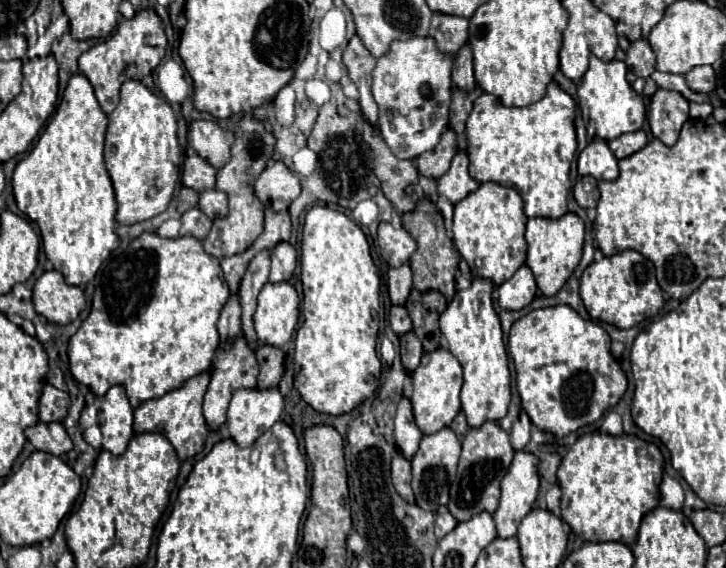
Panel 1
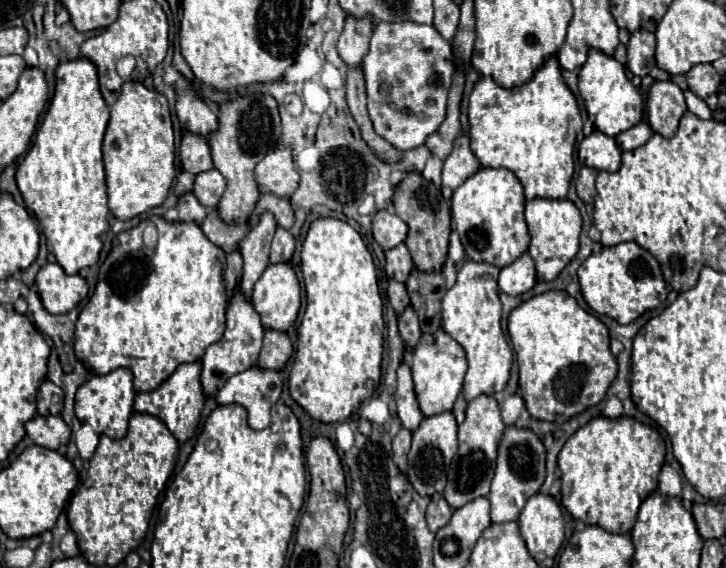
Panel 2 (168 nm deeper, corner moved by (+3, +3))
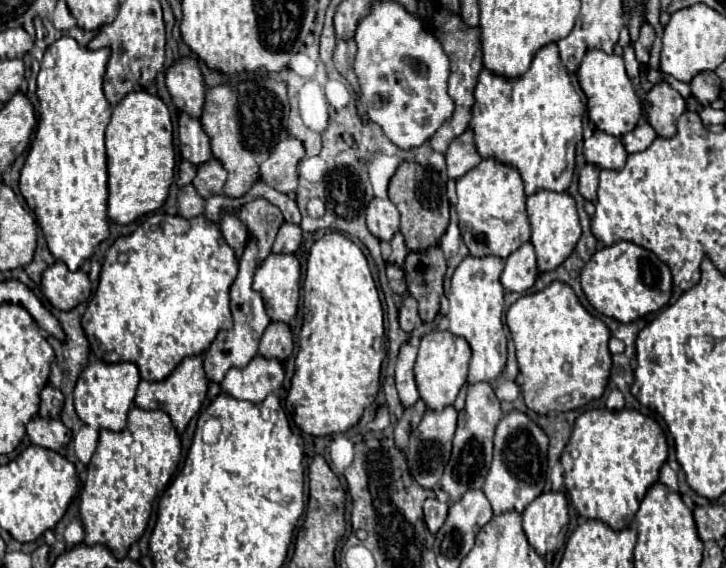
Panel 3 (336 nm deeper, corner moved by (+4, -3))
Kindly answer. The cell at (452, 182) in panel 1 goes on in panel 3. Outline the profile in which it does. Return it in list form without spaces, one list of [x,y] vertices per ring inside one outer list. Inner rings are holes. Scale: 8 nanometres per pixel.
[[[468,128],[462,136],[454,138],[454,142],[446,150],[446,164],[448,164],[448,176],[458,180],[468,170],[478,166],[482,162],[476,146],[474,146],[474,132]]]

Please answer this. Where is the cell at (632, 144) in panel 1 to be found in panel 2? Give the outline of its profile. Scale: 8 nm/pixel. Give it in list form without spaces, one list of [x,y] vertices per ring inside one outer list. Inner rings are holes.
[[[641,122],[635,128],[629,128],[627,132],[621,132],[619,136],[615,136],[615,140],[617,140],[617,144],[619,144],[621,150],[635,150],[635,148],[643,146],[651,138],[651,134],[653,132],[651,132],[649,124]]]

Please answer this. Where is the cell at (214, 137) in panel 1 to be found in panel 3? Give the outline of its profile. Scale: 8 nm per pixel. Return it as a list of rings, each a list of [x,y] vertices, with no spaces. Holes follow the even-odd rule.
[[[178,58],[166,70],[166,88],[178,110],[200,118],[204,106],[204,78],[194,58]]]

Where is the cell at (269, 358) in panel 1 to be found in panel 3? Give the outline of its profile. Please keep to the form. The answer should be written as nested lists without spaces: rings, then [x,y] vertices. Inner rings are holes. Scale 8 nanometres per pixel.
[[[272,322],[260,338],[260,354],[266,358],[286,360],[292,354],[292,348],[292,332],[284,322]]]

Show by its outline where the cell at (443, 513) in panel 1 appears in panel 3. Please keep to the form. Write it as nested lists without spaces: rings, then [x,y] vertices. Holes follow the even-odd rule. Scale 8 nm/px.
[[[428,498],[424,502],[424,520],[428,530],[434,534],[448,516],[448,502],[440,502],[438,498]]]

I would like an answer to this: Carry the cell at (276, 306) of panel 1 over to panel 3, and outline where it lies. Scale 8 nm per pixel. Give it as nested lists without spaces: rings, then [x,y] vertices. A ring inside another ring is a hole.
[[[268,254],[254,274],[254,290],[264,298],[272,322],[290,322],[300,298],[300,262],[294,254]]]

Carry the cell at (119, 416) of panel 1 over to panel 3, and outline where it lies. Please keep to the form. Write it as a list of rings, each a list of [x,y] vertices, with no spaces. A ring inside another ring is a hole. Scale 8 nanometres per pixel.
[[[96,360],[92,364],[86,364],[74,386],[74,406],[80,420],[94,430],[102,430],[102,428],[114,430],[114,432],[124,430],[126,416],[134,402],[138,382],[140,382],[138,366],[132,362],[108,364],[104,360]]]

